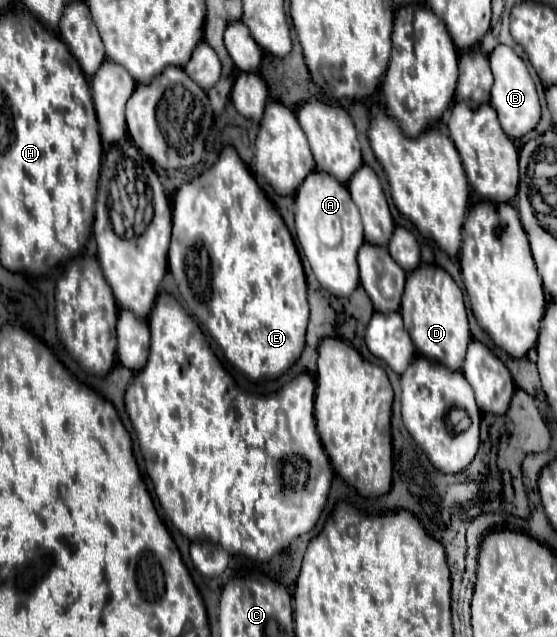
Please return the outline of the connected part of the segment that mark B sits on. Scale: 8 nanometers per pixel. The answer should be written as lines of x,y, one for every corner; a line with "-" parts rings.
499,44
489,54
489,62
491,62
493,76
495,76
495,82
491,88
491,106
497,110
499,122
501,122
501,128
505,130
505,134
511,138
521,138
523,134
533,130
541,118
541,104
539,104
535,82
529,74
525,60
513,48
509,48
505,44

